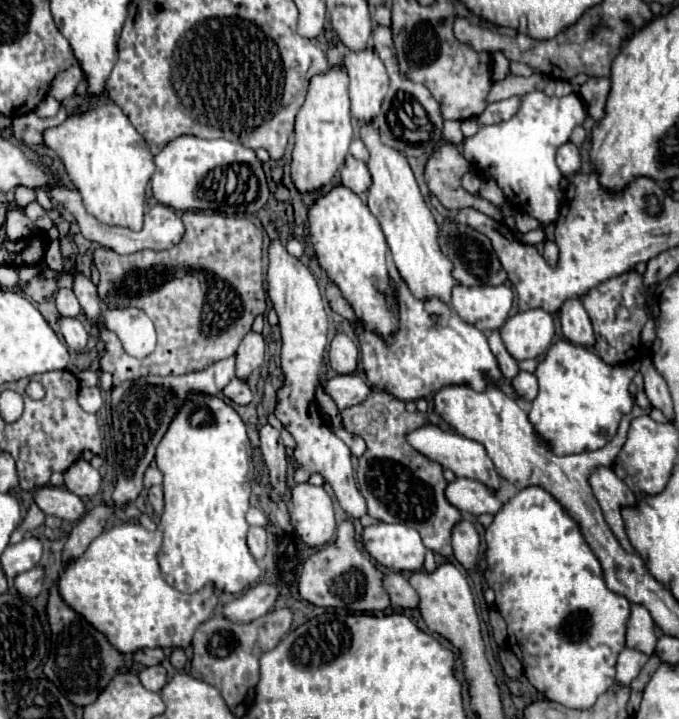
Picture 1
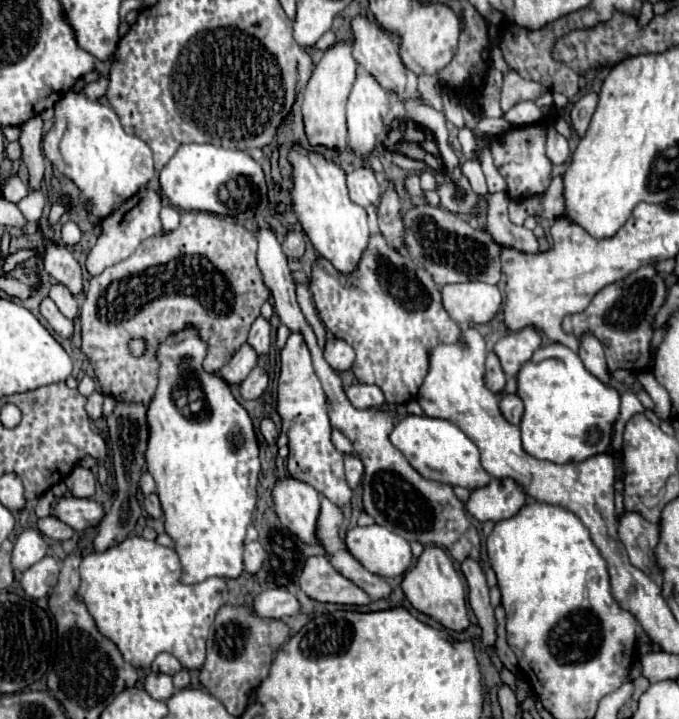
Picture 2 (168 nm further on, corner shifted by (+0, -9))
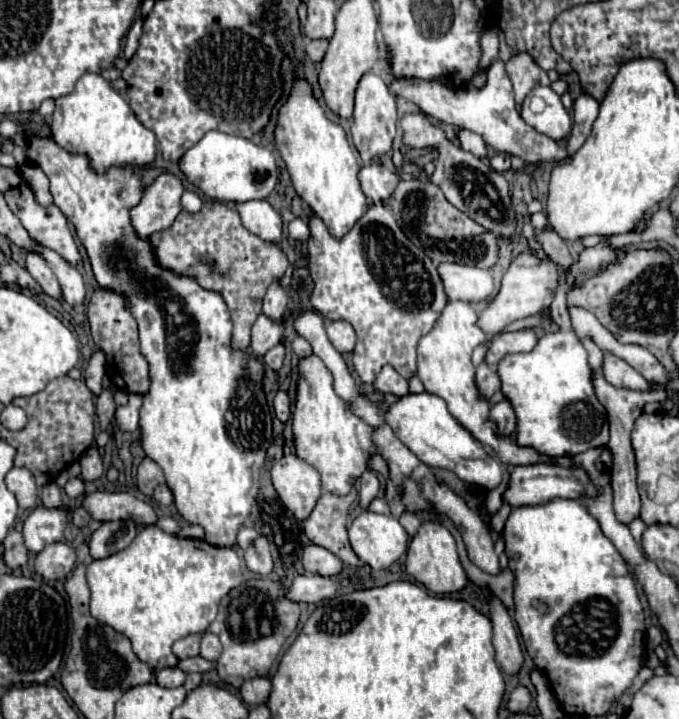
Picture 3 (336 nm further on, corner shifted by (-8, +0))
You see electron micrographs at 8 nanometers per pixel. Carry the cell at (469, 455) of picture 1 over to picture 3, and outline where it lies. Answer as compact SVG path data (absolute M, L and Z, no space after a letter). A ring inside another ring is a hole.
M428 392L422 394L406 394L386 412L386 422L394 430L394 434L428 466L444 468L454 472L460 480L484 486L488 490L496 488L502 482L502 466L498 458L486 454L482 444L474 440L474 436L460 426L460 422L450 414L444 400L432 396Z

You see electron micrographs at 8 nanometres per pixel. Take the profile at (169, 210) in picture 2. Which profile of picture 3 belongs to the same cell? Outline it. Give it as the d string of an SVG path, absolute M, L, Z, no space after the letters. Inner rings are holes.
M184 192L180 204L182 204L182 210L186 210L186 212L198 212L202 208L202 200L194 192Z

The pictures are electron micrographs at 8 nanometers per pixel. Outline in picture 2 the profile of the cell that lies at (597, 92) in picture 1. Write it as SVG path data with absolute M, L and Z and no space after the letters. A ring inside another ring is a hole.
M586 93L582 95L574 105L572 105L572 111L570 111L570 121L572 121L572 127L576 129L576 133L580 137L584 137L588 125L590 125L590 119L594 115L594 109L596 109L596 103L598 103L598 95L596 93Z

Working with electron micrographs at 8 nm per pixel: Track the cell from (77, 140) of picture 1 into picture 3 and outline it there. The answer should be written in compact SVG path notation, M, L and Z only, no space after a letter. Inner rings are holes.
M84 74L70 94L56 100L50 130L54 142L66 152L88 156L90 168L98 174L106 174L110 168L124 166L144 168L156 158L154 132L136 120L128 102L100 74Z

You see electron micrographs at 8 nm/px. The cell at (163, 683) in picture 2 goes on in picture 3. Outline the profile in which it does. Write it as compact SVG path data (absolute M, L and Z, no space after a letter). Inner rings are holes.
M164 668L160 672L156 672L156 682L164 688L178 688L184 684L184 678L186 674L180 670L180 668Z

